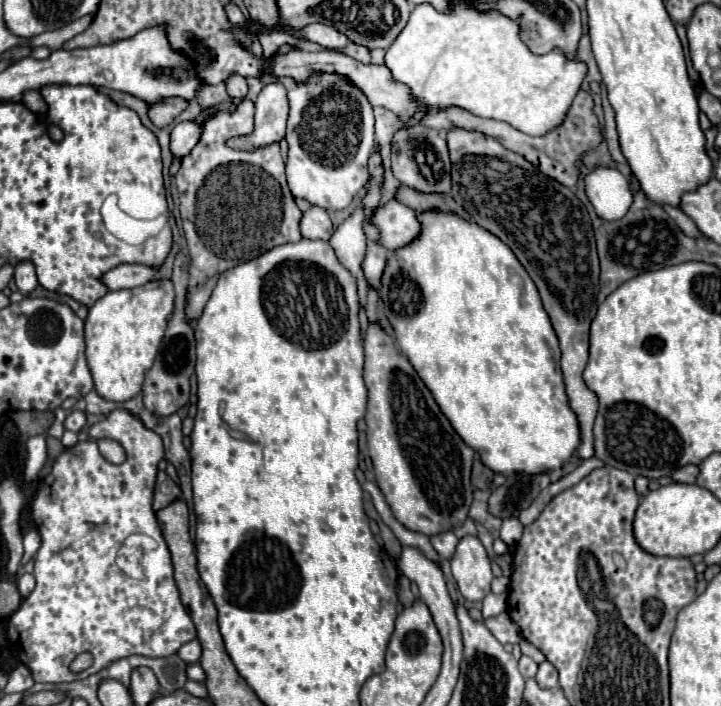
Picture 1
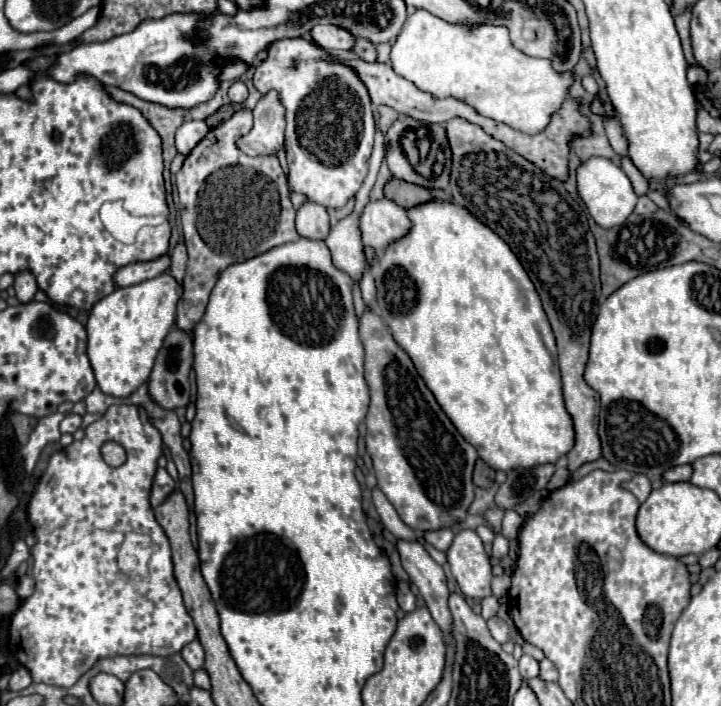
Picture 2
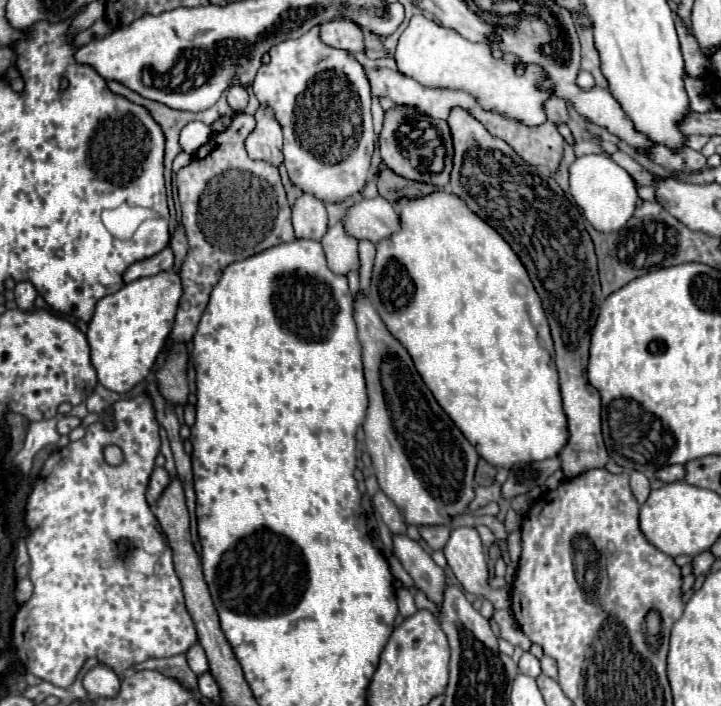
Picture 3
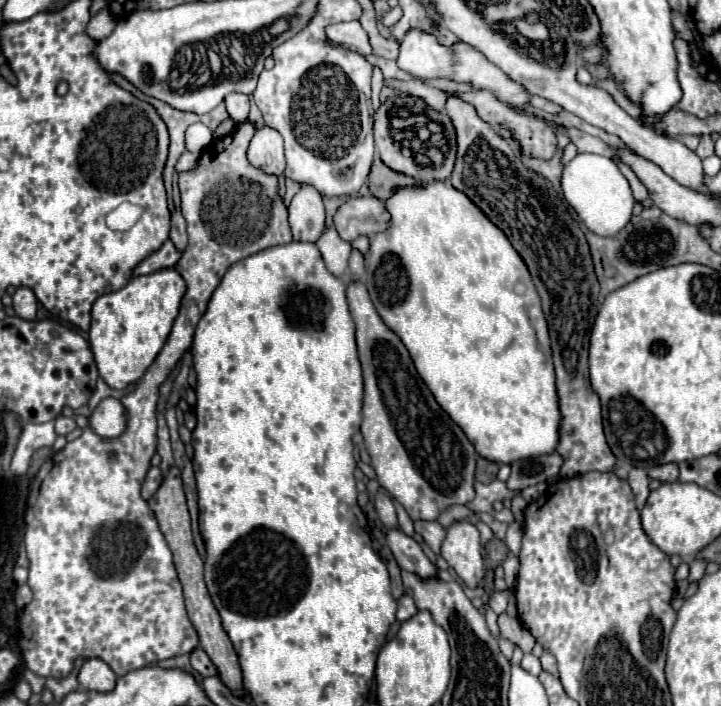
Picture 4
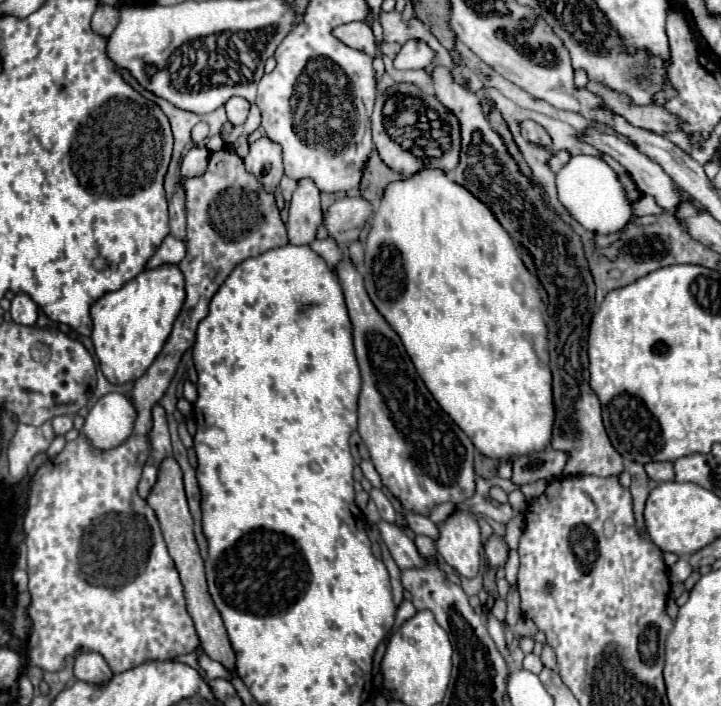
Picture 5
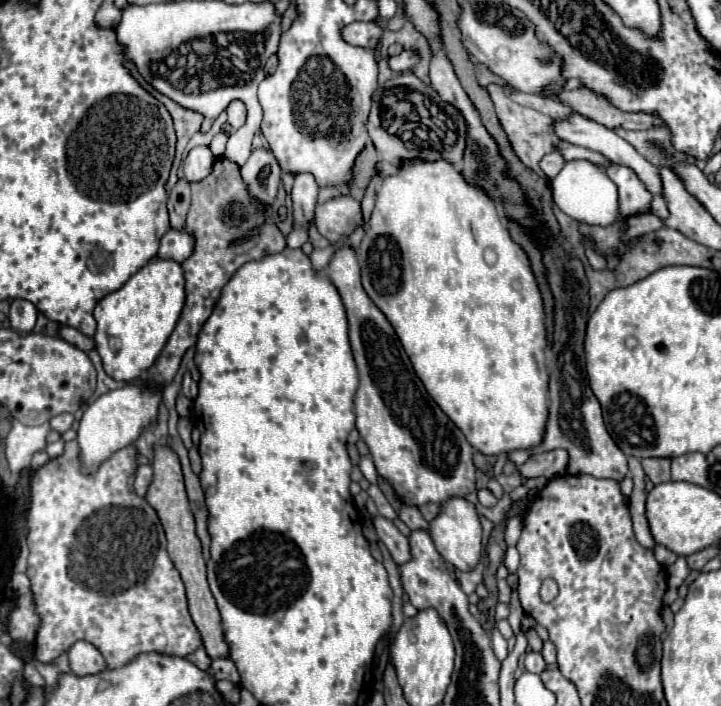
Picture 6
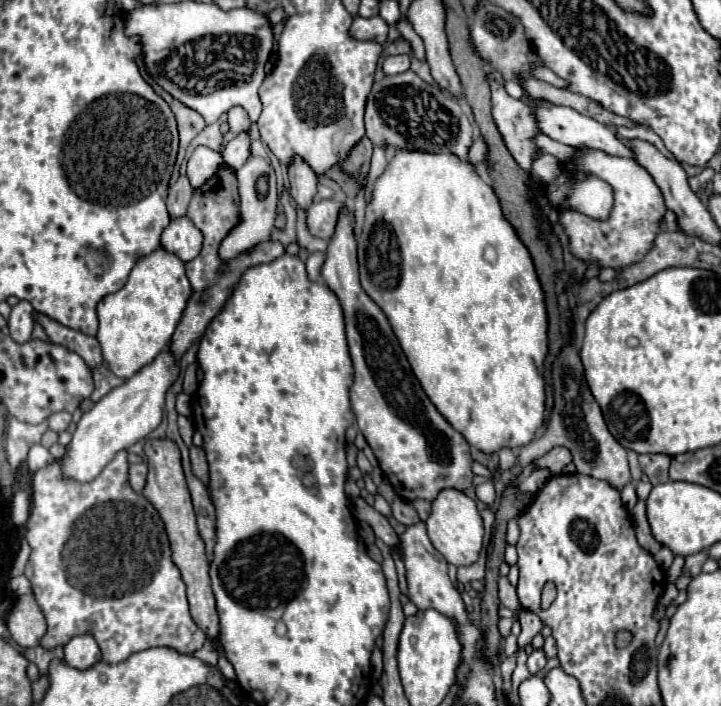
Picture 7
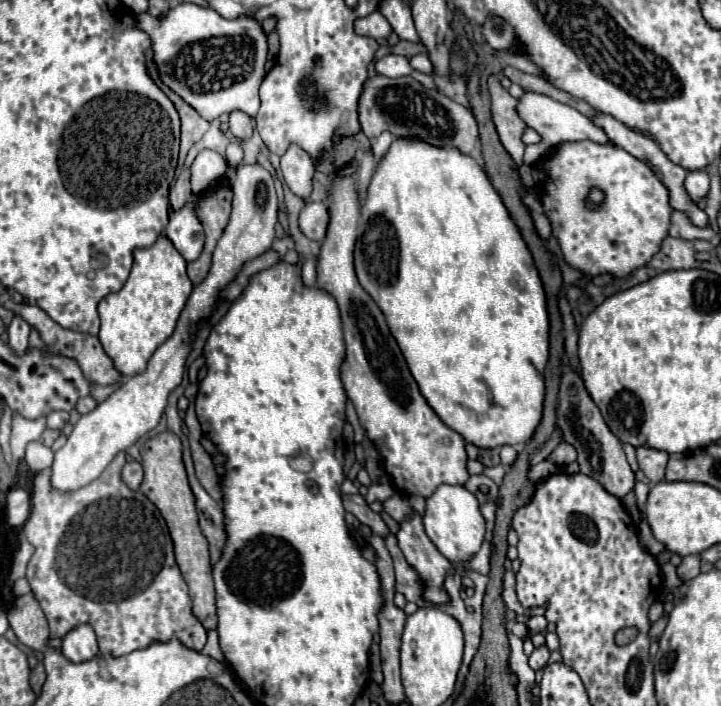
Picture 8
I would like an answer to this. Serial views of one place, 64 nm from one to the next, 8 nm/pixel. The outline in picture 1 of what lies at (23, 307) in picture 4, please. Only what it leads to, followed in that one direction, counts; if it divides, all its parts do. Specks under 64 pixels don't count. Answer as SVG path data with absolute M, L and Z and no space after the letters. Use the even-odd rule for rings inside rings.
M22 260L14 266L14 280L16 280L16 286L20 292L24 294L30 294L36 286L38 286L38 280L36 280L36 268L32 262L28 260Z

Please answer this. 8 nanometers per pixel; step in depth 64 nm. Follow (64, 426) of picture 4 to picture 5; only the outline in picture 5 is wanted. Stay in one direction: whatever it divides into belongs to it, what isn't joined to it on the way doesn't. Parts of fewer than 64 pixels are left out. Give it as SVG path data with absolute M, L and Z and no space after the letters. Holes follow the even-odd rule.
M56 416L52 420L52 426L54 426L56 434L66 434L68 430L72 430L72 418L70 416Z

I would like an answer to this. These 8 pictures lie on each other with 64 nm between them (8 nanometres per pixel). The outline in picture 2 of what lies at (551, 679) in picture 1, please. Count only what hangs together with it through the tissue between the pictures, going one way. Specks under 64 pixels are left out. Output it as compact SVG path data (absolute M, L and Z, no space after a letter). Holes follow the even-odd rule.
M544 658L540 662L540 678L546 680L546 682L556 682L558 680L558 670L556 670L556 666L548 658Z

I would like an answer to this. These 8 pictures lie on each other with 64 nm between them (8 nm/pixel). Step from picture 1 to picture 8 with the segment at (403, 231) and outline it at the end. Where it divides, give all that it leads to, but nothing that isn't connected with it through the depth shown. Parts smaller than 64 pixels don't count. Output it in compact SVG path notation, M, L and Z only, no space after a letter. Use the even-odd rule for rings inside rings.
M306 202L302 214L300 214L300 228L302 232L314 240L322 242L326 238L326 228L330 222L330 212L324 202Z

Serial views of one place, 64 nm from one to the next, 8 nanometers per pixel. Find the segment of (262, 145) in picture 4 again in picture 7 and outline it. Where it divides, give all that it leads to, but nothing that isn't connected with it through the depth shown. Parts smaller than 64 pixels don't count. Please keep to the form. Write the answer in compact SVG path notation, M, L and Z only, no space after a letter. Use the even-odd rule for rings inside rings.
M250 156L248 162L236 170L238 184L240 184L240 224L232 228L232 232L220 244L220 258L230 260L240 252L252 248L260 240L270 240L270 232L274 228L276 218L276 172L270 162L262 156Z

